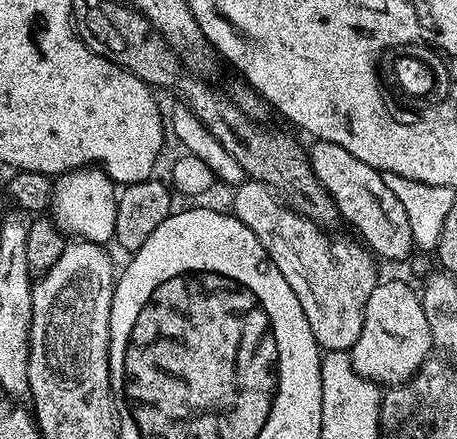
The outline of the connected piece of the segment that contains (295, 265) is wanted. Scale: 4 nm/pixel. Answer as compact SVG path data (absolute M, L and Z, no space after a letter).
M243 179L233 192L233 215L260 238L260 246L300 298L319 349L326 354L349 353L360 338L368 298L380 282L375 257L357 239L330 241L319 225L287 208L269 186L258 180Z

